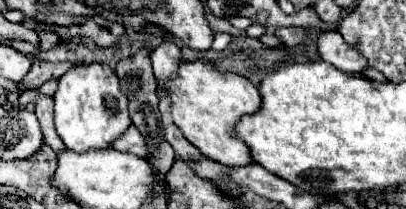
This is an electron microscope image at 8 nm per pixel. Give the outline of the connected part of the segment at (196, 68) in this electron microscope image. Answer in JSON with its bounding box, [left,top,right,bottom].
[164,60,260,166]

